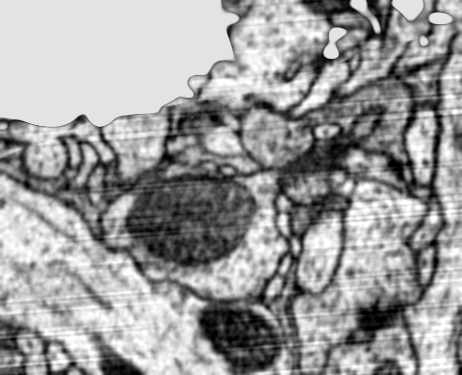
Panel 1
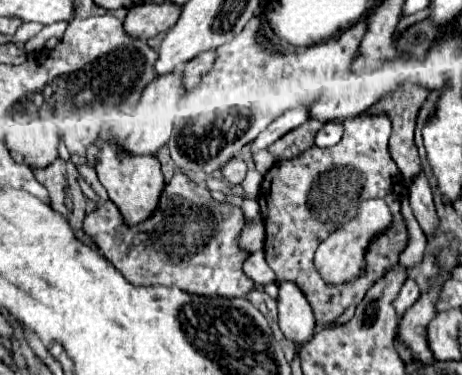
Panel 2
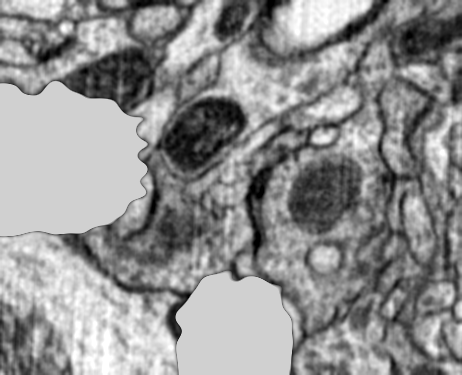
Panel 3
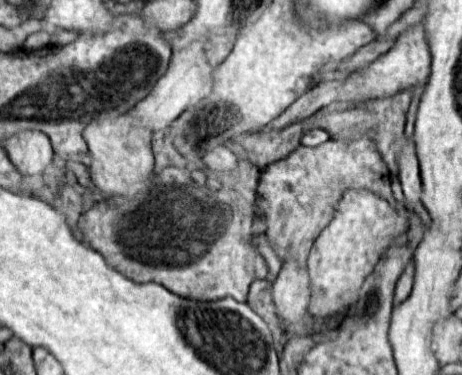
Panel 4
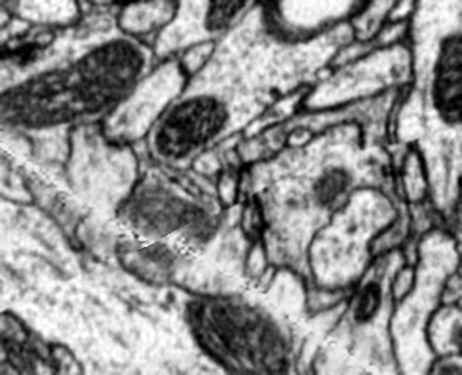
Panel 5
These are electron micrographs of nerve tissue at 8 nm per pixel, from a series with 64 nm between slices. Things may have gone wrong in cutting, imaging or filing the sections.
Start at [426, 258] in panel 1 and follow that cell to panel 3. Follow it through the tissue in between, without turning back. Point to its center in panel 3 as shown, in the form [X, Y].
[396, 298]

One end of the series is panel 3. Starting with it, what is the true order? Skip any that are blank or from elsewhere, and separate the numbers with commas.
3, 2, 5, 4, 1

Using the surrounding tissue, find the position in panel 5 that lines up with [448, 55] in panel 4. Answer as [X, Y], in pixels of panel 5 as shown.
[431, 54]

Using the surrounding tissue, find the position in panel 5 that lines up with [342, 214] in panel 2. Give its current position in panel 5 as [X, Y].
[336, 207]

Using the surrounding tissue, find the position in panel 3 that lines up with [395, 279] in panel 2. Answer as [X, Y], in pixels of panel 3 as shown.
[387, 280]

